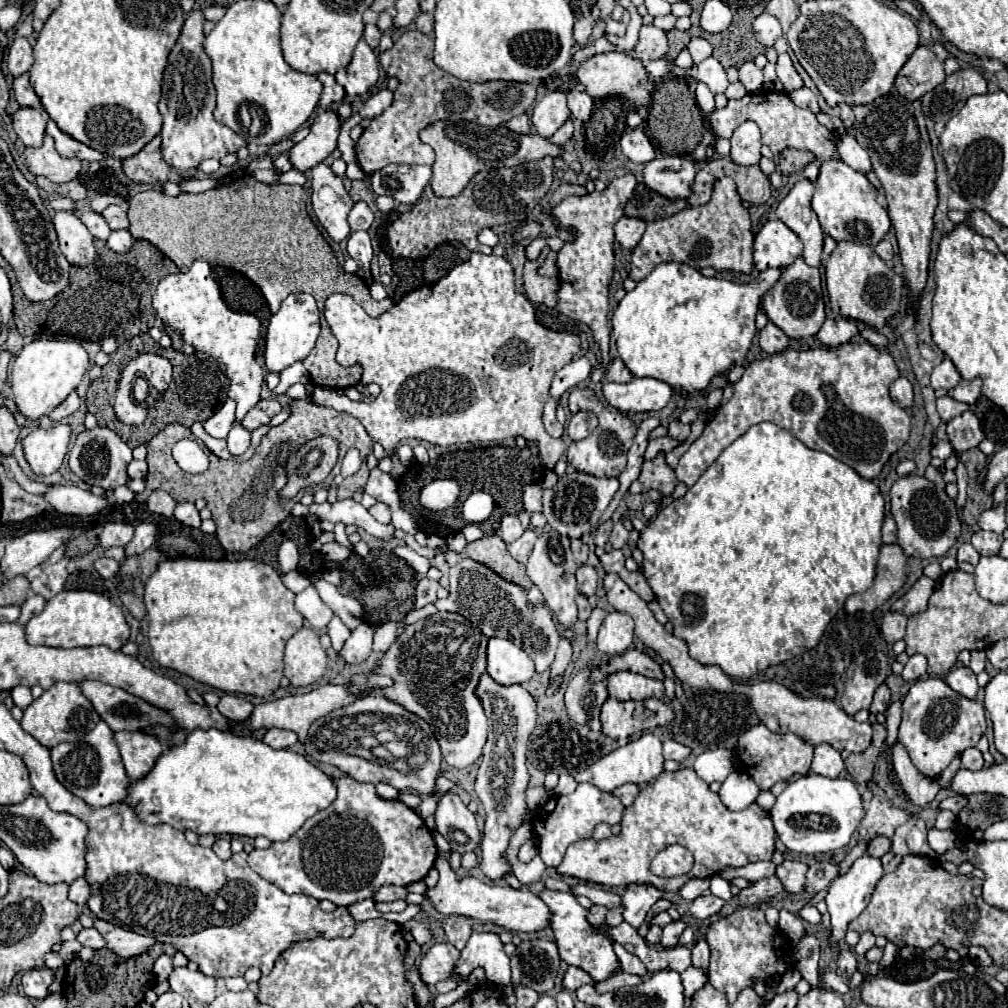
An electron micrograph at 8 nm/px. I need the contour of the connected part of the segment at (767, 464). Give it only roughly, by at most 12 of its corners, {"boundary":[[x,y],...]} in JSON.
{"boundary":[[751,426],[640,533],[691,658],[749,680],[873,584],[873,480]]}

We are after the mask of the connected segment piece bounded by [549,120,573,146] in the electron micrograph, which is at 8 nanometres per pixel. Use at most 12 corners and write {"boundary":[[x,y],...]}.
{"boundary":[[567,120],[549,140],[563,146],[573,136],[573,122]]}

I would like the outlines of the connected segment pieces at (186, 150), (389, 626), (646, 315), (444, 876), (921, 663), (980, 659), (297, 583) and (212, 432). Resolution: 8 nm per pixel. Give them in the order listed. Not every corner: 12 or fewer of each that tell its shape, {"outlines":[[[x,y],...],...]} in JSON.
{"outlines":[[[203,12],[163,72],[161,154],[181,172],[247,142],[213,118]],[[395,622],[375,628],[375,652],[385,652],[393,644]],[[659,264],[613,312],[633,376],[707,388],[745,362],[755,282]],[[437,858],[427,898],[461,914],[509,932],[551,926],[551,910],[529,890],[455,880]],[[913,654],[905,664],[903,678],[915,682],[927,676],[927,658]],[[971,652],[969,668],[979,674],[985,668],[985,652]],[[297,570],[283,574],[281,580],[295,594],[311,584]],[[235,400],[203,422],[213,438],[225,438],[235,420]]]}

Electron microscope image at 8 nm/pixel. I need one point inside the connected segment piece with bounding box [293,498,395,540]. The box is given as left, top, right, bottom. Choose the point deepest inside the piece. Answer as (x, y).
(348, 511)

